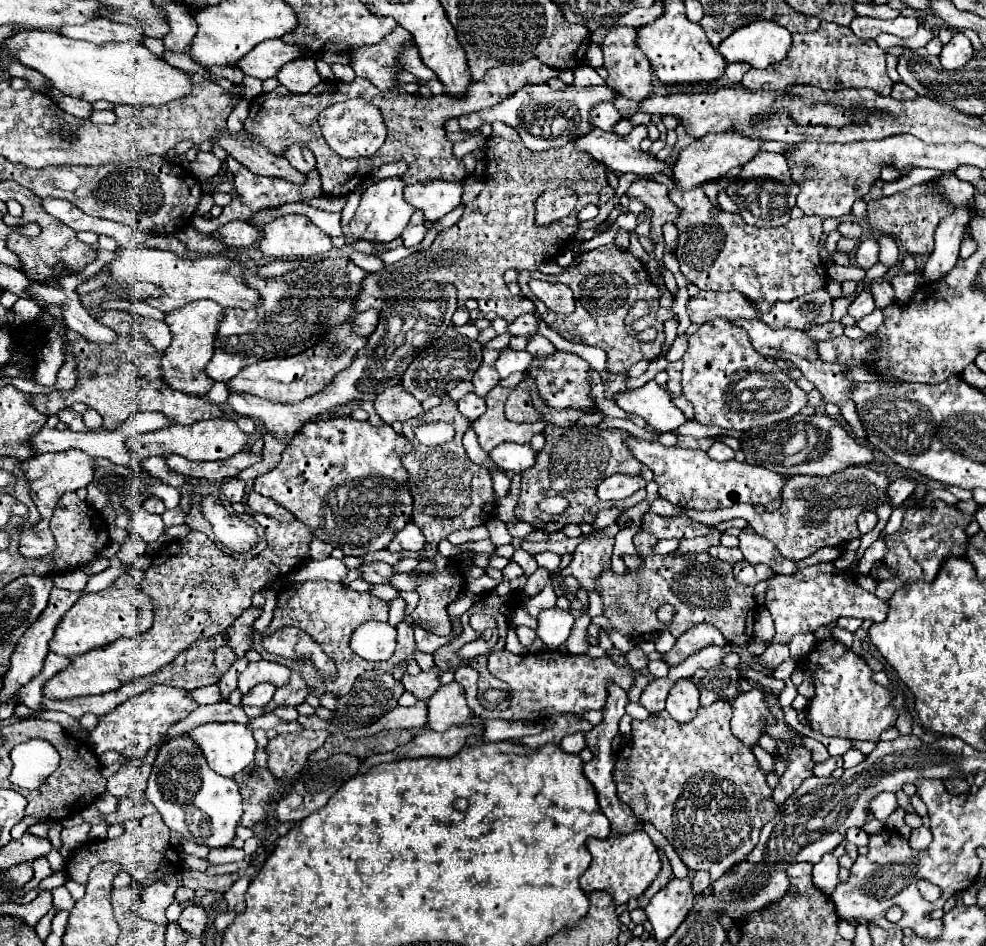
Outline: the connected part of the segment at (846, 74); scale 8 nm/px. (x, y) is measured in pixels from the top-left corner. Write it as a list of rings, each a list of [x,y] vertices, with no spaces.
[[[822,20],[816,32],[792,36],[792,48],[784,62],[764,70],[750,68],[744,74],[742,84],[746,84],[748,90],[784,90],[792,84],[812,84],[822,90],[872,88],[878,94],[890,96],[894,82],[886,74],[886,52],[878,48],[874,40],[858,38],[850,28]]]

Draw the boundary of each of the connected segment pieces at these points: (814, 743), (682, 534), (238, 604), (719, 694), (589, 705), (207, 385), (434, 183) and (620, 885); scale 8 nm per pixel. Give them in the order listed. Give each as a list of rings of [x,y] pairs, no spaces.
[[[802,736],[801,744],[812,752],[812,759],[816,763],[820,763],[820,760],[826,760],[830,757],[826,747],[813,738]]]
[[[654,512],[644,514],[641,529],[652,532],[652,536],[656,540],[662,540],[662,538],[678,538],[678,540],[696,538],[696,536],[704,536],[710,532],[708,526],[692,522],[690,518],[684,518],[684,516],[662,518],[662,516],[656,516]]]
[[[252,514],[252,518],[264,528],[268,546],[248,560],[234,558],[216,548],[200,530],[192,530],[178,542],[166,542],[154,554],[152,566],[140,582],[140,588],[154,600],[152,628],[136,638],[120,638],[104,648],[72,656],[72,664],[46,682],[44,696],[66,700],[74,696],[104,694],[134,678],[158,672],[196,640],[224,632],[224,628],[232,626],[232,620],[252,606],[252,594],[260,592],[272,578],[300,568],[308,560],[312,534],[302,522],[278,522],[264,514]]]
[[[720,666],[720,668],[710,668],[710,670],[696,670],[692,676],[692,682],[700,690],[700,704],[708,706],[716,700],[734,700],[740,690],[738,690],[738,680],[740,674],[736,668]]]
[[[494,650],[488,658],[488,670],[492,676],[502,678],[510,686],[510,706],[508,710],[488,710],[478,700],[478,672],[472,666],[462,666],[456,670],[454,680],[464,686],[468,706],[484,718],[504,718],[504,720],[542,720],[548,714],[568,712],[584,714],[588,710],[602,710],[608,698],[606,684],[615,681],[624,690],[634,684],[627,669],[614,664],[610,658],[590,658],[586,654],[572,656],[558,650],[544,650],[538,654],[512,654],[508,650]]]
[[[198,300],[166,314],[164,322],[172,332],[172,344],[162,356],[162,376],[174,390],[186,394],[208,394],[208,390],[212,388],[214,380],[208,380],[204,368],[208,366],[208,360],[212,358],[214,352],[216,324],[220,324],[220,312],[224,312],[224,308],[218,302]]]
[[[424,180],[424,184],[410,184],[404,188],[406,200],[420,208],[426,220],[440,220],[462,202],[466,180]]]
[[[643,830],[640,834],[613,835],[606,840],[588,838],[586,846],[592,854],[592,864],[582,874],[580,888],[584,892],[606,890],[608,894],[612,894],[616,904],[624,904],[630,898],[638,898],[654,882],[654,878],[662,868],[660,856],[656,854],[656,846]]]

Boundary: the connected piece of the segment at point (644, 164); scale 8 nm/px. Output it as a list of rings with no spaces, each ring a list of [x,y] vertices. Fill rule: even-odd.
[[[634,126],[634,130],[628,136],[618,136],[618,134],[610,134],[610,132],[604,132],[600,128],[594,128],[592,132],[588,132],[586,136],[580,136],[576,140],[576,148],[590,152],[590,156],[594,160],[602,162],[604,166],[610,166],[616,172],[632,172],[636,176],[650,176],[650,174],[662,172],[672,180],[672,162],[660,160],[652,152],[644,152],[640,148],[640,142],[642,142],[642,132],[640,130],[642,130],[642,126]]]

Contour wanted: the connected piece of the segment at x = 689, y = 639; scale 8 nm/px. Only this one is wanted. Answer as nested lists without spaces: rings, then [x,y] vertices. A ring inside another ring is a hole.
[[[694,624],[688,632],[684,632],[674,648],[670,652],[662,654],[662,660],[668,666],[676,666],[684,662],[688,656],[698,652],[700,648],[706,648],[710,644],[726,644],[726,638],[720,634],[718,628],[712,628],[712,624]]]

